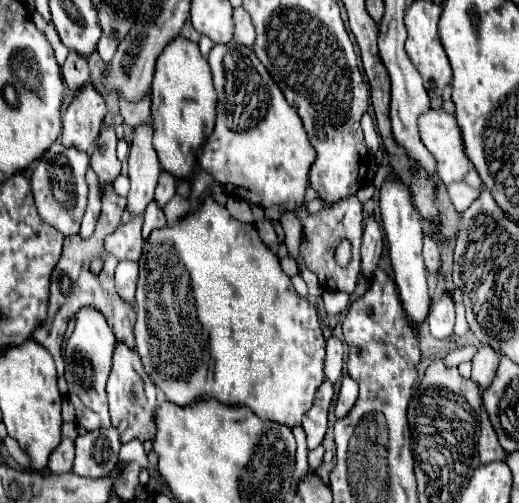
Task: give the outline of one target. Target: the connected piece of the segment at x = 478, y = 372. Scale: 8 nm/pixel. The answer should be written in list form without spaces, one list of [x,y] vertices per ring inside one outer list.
[[[482,347],[472,359],[472,379],[480,387],[488,387],[492,383],[492,377],[496,375],[496,367],[500,361],[500,353],[496,353],[492,347]]]

